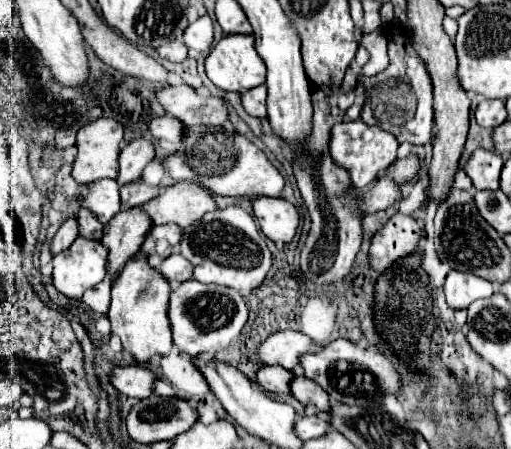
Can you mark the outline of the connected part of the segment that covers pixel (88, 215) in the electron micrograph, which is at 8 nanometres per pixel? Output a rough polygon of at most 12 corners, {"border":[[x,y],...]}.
{"border":[[79,209],[79,233],[83,237],[101,239],[103,223],[93,211]]}

